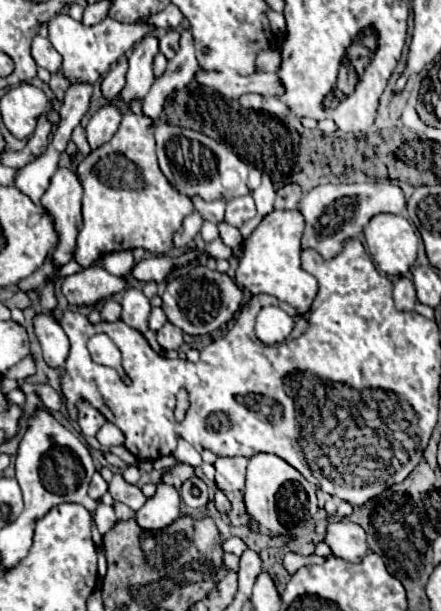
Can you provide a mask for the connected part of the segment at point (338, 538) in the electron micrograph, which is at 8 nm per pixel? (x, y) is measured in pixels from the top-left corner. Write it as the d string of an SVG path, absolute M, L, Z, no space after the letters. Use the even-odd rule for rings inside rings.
M352 521L330 523L324 541L332 547L336 557L348 563L360 563L368 551L366 533L362 533L362 527L354 525Z

